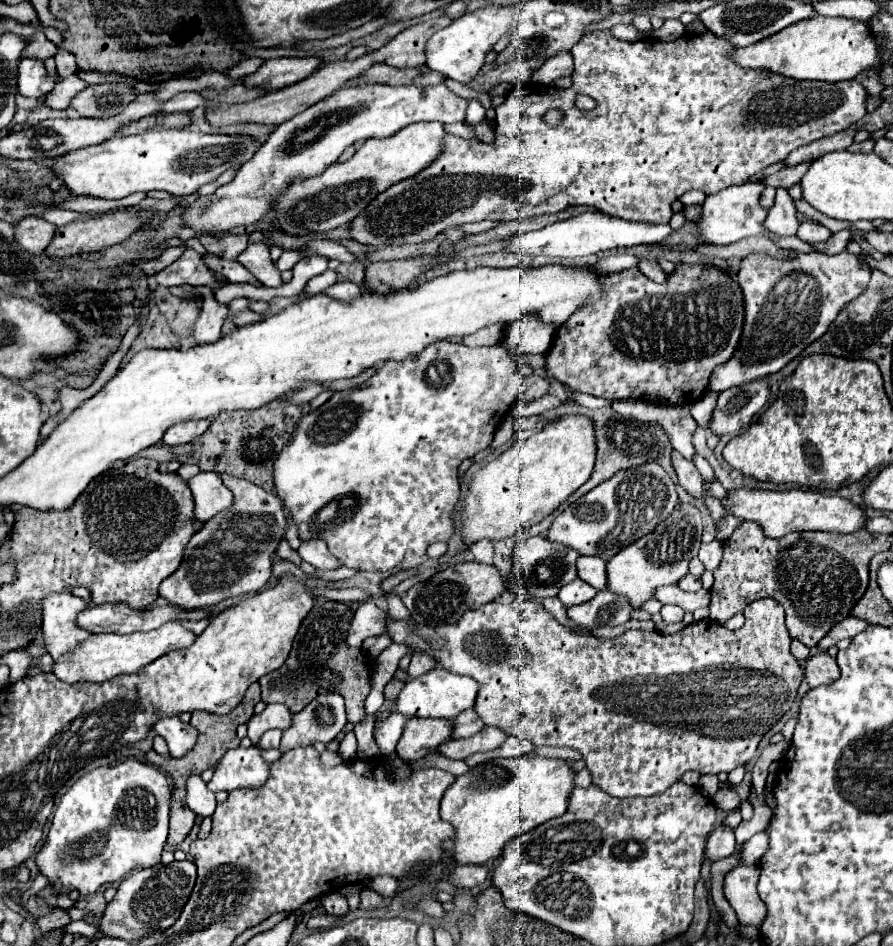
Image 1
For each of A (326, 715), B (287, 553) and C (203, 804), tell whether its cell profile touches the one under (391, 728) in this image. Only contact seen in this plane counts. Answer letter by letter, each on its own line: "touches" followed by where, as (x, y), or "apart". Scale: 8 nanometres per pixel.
A: apart
B: apart
C: apart

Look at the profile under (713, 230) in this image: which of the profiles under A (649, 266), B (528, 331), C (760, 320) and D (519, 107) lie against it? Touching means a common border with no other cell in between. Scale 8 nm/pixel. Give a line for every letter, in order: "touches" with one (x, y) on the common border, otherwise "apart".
A: apart
B: apart
C: touches (800, 250)
D: touches (726, 188)

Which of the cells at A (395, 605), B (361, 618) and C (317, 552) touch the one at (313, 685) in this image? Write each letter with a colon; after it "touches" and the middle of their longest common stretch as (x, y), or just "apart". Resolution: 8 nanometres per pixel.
A: apart
B: touches (346, 633)
C: apart

